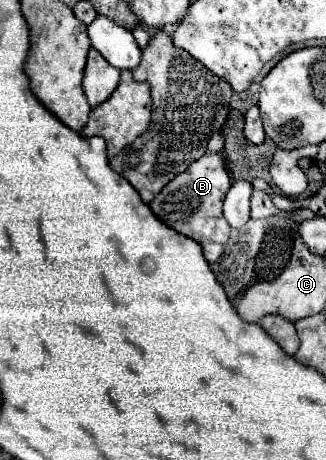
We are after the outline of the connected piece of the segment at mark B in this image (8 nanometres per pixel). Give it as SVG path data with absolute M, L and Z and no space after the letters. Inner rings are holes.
M206 153L198 161L194 161L184 173L176 175L150 203L152 213L170 229L198 241L202 245L202 253L208 263L214 263L228 241L230 225L222 213L222 201L232 185L228 169L224 165L224 157L220 153Z

